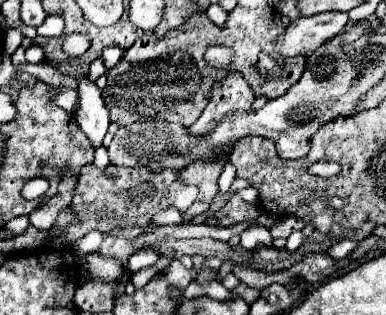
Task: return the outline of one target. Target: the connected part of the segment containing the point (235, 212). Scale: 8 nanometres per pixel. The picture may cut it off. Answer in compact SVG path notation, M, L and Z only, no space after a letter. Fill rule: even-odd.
M234 194L218 212L218 222L220 226L234 226L238 222L254 220L261 214L262 208L259 205L252 205Z

